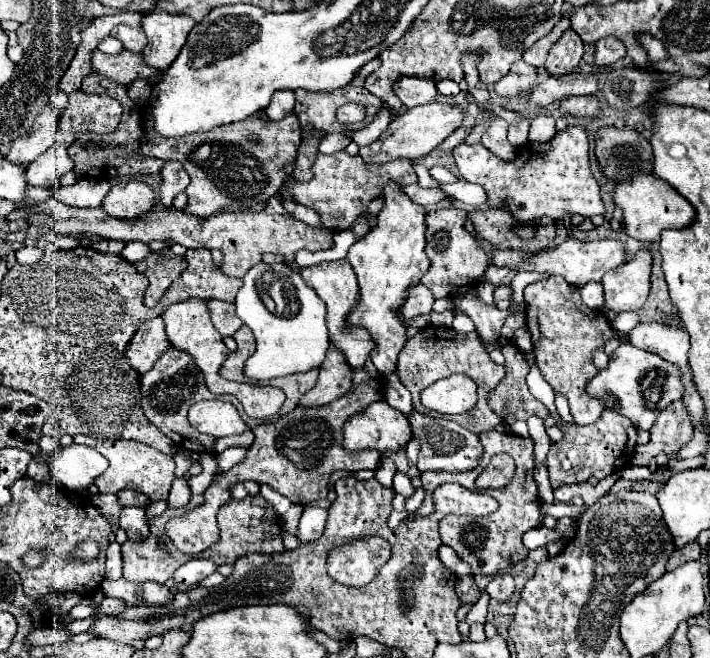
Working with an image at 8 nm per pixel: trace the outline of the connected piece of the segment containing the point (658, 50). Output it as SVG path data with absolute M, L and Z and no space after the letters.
M640 34L638 40L640 40L640 44L648 50L648 60L650 60L650 62L658 62L658 60L662 60L662 58L668 58L668 56L666 56L666 50L664 50L664 46L662 46L660 40L656 40L656 38L648 36L648 34Z

